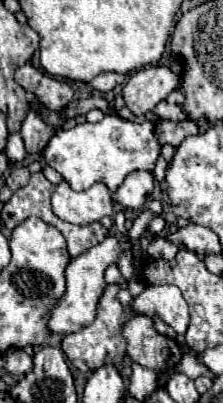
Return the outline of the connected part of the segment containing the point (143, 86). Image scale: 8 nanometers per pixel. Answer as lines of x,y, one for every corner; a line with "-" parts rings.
145,66
127,80
123,86
123,98
135,116
143,116
165,100
177,86
179,76
175,76
167,66

